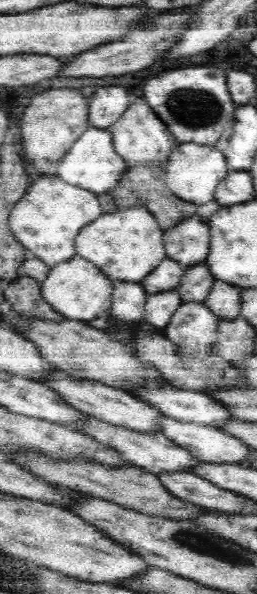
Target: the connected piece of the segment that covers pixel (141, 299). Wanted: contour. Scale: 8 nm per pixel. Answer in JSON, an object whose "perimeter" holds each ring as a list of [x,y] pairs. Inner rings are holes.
{"perimeter":[[[113,280],[114,291],[111,316],[124,323],[136,323],[143,319],[147,299],[142,282]]]}

